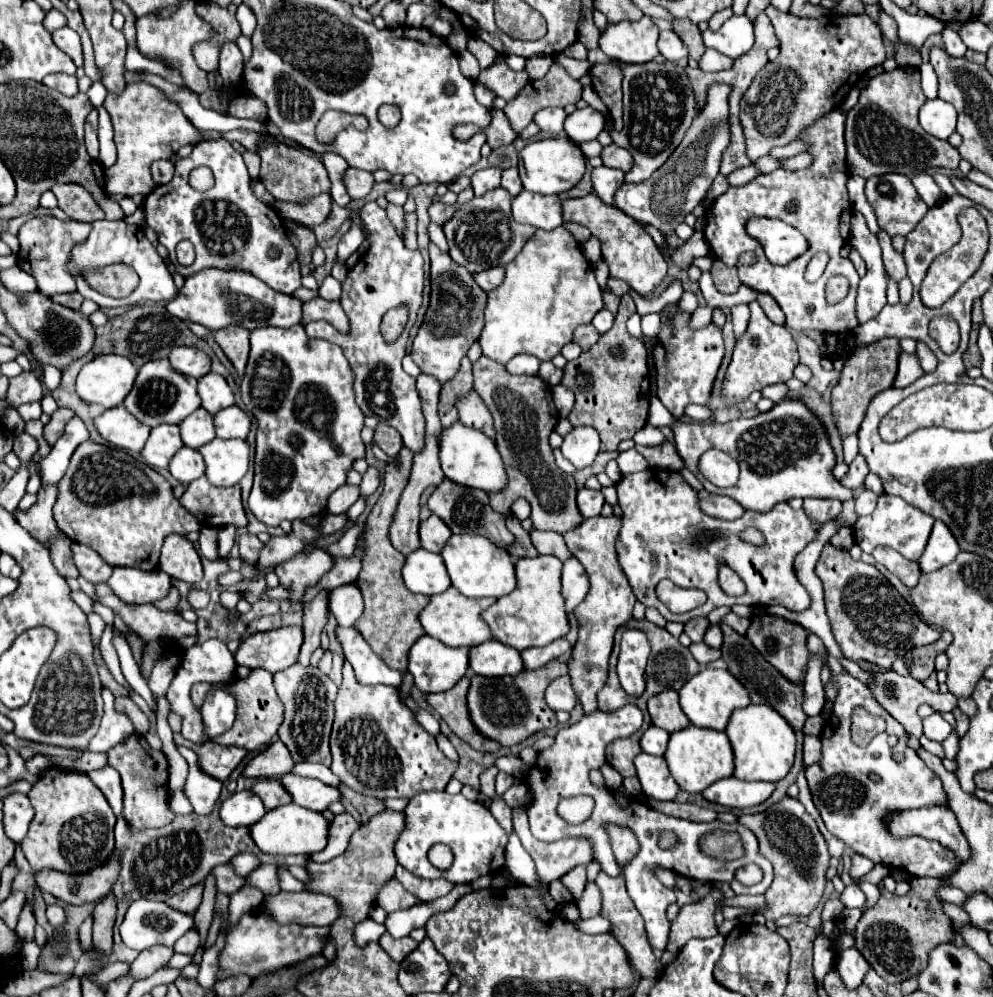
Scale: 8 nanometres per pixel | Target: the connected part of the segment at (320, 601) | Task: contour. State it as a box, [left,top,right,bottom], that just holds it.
[300,589,330,665]

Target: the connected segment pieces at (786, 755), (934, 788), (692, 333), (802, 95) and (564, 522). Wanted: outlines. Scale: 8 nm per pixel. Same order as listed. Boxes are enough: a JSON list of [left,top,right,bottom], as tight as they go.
[[726,705,796,781],[806,673,962,877],[654,303,724,417],[740,5,886,163],[474,357,584,533]]

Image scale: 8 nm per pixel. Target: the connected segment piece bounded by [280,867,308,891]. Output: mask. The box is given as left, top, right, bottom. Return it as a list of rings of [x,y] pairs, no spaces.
[[[280,869],[280,887],[282,891],[308,891],[302,881],[298,881],[294,875],[290,875],[288,869]]]

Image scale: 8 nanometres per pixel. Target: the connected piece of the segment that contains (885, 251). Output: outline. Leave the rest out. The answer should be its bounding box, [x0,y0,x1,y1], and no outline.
[878,231,906,281]

